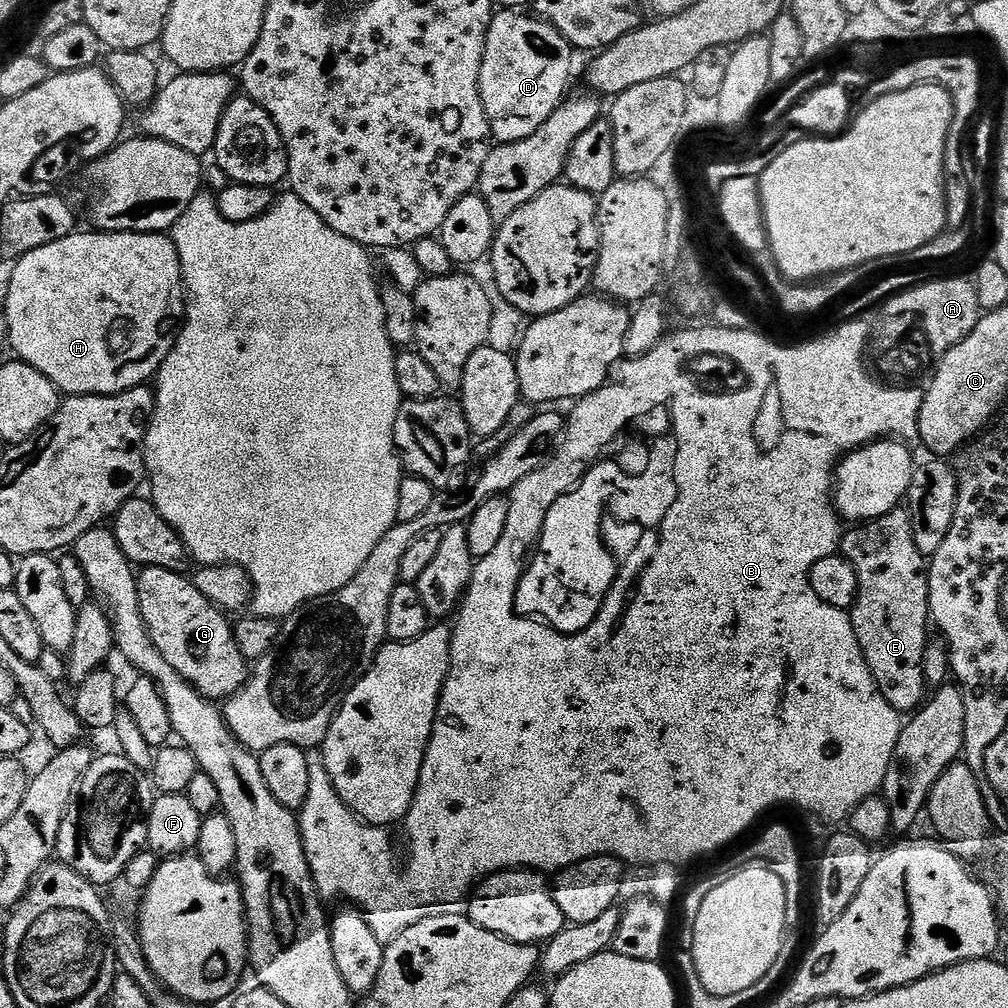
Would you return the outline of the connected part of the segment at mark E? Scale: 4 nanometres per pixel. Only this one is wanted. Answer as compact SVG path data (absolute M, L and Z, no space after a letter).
M899 506L889 513L857 523L843 533L839 551L852 563L858 574L858 594L850 609L854 634L864 655L866 666L874 678L880 693L901 714L912 714L925 703L926 685L922 658L924 647L930 639L930 617L928 614L928 564L914 542L912 516L907 507Z

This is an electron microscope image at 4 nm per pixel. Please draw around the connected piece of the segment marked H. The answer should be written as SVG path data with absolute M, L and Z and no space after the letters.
M77 230L72 235L50 242L41 248L35 248L23 253L8 280L8 301L2 304L2 310L8 319L7 343L19 359L25 360L30 366L46 378L61 393L68 396L113 396L119 392L125 392L131 388L141 387L145 382L151 381L159 372L166 354L176 341L176 333L184 319L184 306L186 297L182 283L182 270L178 250L174 246L171 235L163 232L106 232L103 230L91 230L83 232Z

